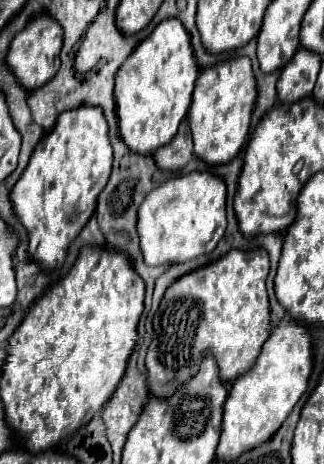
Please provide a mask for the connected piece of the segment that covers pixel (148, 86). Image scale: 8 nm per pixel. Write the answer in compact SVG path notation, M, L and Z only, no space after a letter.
M176 19L162 21L134 49L134 53L120 67L114 87L120 137L128 149L140 155L150 155L158 147L172 141L180 121L188 113L198 71L190 37Z

